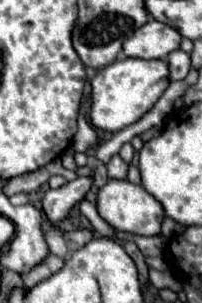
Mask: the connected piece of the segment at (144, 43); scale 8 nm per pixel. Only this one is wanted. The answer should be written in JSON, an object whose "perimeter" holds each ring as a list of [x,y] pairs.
{"perimeter":[[[149,19],[123,43],[123,53],[137,59],[165,59],[171,51],[179,49],[179,43],[181,35],[173,27]]]}

